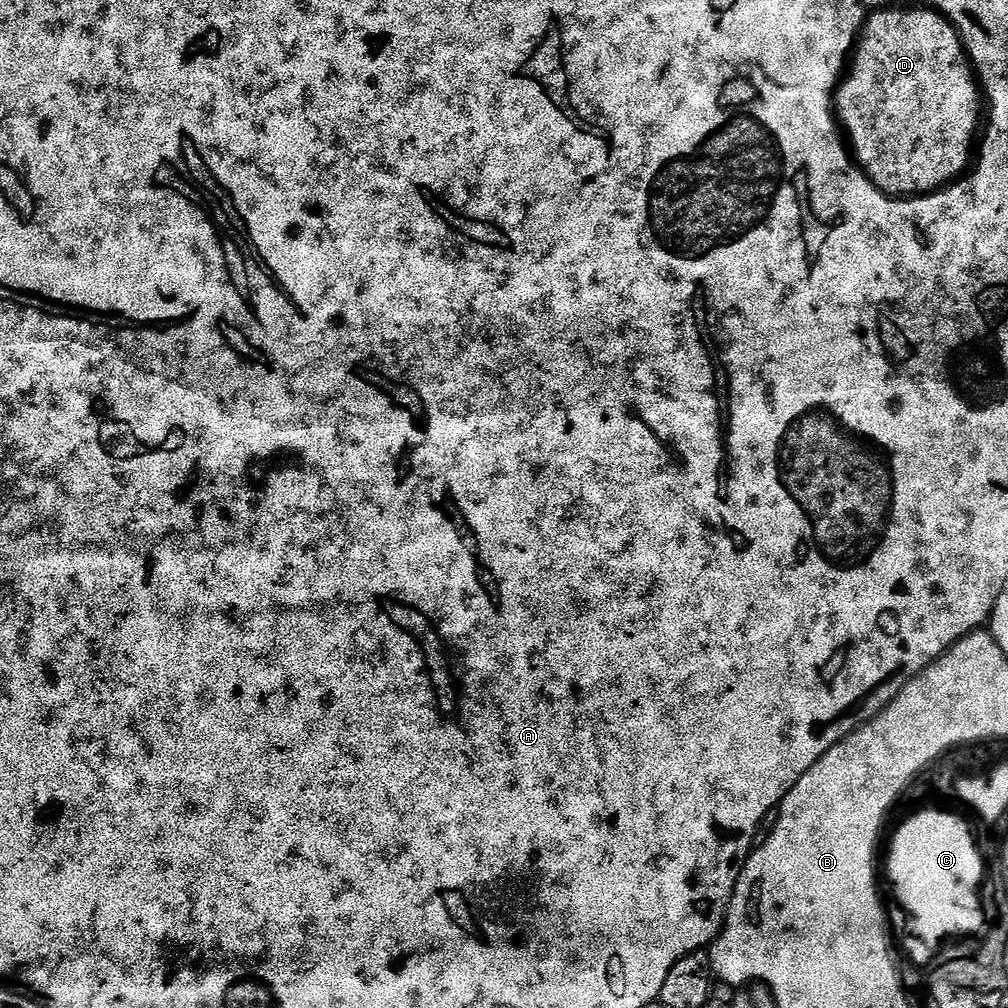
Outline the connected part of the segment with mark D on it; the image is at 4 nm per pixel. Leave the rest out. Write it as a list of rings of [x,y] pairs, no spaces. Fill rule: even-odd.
[[[893,6],[873,11],[864,24],[863,33],[850,57],[850,67],[834,93],[834,115],[858,167],[867,174],[868,181],[879,192],[885,192],[887,196],[897,198],[927,196],[933,192],[939,192],[942,188],[947,188],[949,184],[959,180],[969,171],[974,160],[974,145],[977,143],[978,133],[982,128],[982,89],[975,72],[972,71],[971,63],[964,51],[964,44],[960,41],[959,32],[941,12],[927,6],[921,6],[921,8]]]

